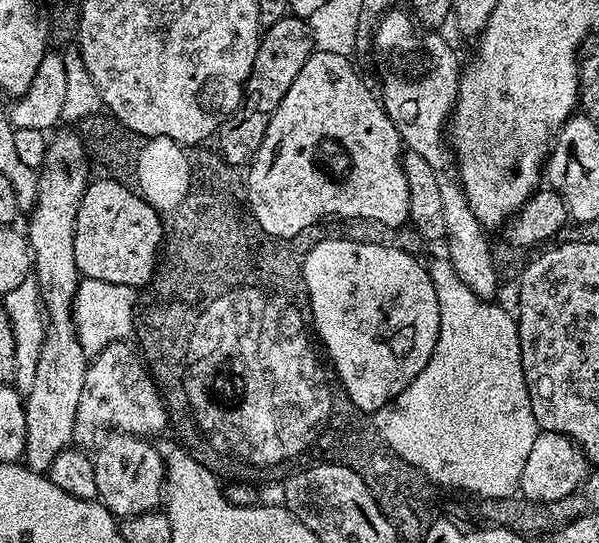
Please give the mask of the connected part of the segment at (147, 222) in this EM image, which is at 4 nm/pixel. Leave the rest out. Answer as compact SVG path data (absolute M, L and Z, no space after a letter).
M96 178L84 189L74 230L75 260L81 277L125 284L130 289L140 290L153 279L154 265L162 252L164 229L160 213L156 212L142 195L135 191L132 193L120 184L121 181L116 178Z

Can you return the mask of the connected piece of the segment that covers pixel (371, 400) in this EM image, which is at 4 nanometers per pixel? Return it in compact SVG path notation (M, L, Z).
M332 236L329 240L318 241L302 256L300 274L304 277L305 290L308 292L311 327L315 335L316 332L320 335L336 367L336 379L357 410L375 413L376 409L392 399L405 379L404 359L416 340L420 307L432 292L432 281L428 279L425 265L420 265L410 253L391 248L388 244L371 244L368 240L347 240L344 236Z

